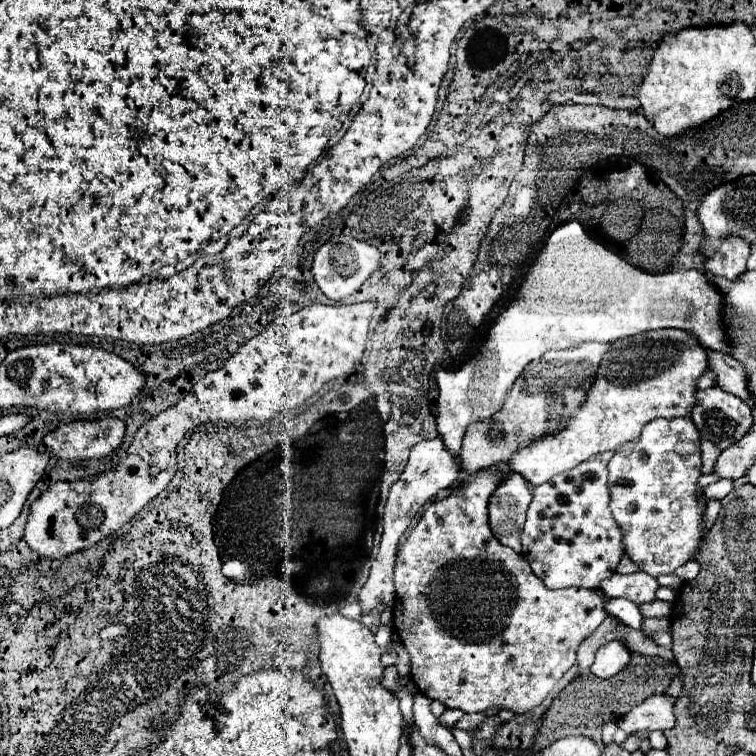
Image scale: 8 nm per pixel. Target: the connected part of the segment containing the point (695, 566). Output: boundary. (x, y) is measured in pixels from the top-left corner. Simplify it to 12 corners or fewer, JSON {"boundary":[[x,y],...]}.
{"boundary":[[696,560],[686,562],[678,568],[676,576],[684,582],[692,580],[700,572]]}

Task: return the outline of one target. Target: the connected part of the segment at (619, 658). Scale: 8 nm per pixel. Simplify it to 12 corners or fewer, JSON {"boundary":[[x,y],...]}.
{"boundary":[[608,642],[596,652],[590,672],[612,678],[632,660],[622,642]]}

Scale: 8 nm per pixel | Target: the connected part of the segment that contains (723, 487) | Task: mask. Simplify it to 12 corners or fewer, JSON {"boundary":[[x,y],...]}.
{"boundary":[[726,478],[706,486],[706,500],[722,500],[732,488],[734,480]]}

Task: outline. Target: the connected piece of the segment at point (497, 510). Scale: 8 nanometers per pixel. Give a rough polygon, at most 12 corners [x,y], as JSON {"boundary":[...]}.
{"boundary":[[520,474],[490,496],[492,534],[520,552],[532,494]]}

